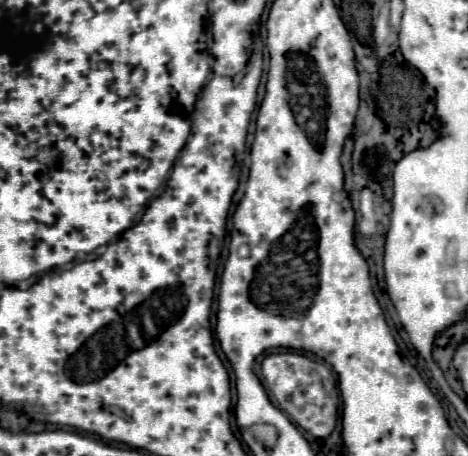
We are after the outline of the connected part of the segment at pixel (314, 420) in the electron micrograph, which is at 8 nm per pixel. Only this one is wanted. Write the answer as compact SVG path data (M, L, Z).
M272 353L262 361L262 377L278 407L312 437L328 437L338 419L336 379L326 365L320 365L300 353Z

